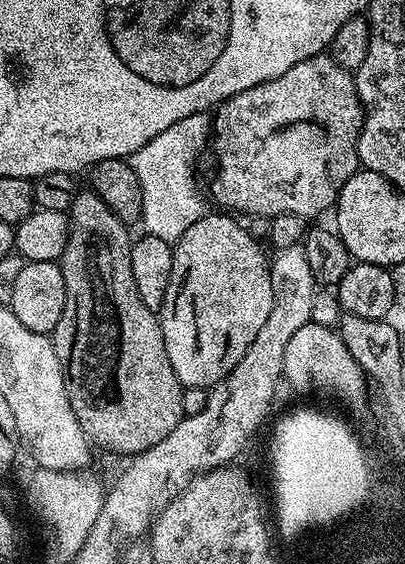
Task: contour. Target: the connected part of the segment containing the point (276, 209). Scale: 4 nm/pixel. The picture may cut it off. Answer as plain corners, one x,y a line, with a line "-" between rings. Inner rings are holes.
318,55
311,59
303,59
303,63
295,63
295,67
291,67
291,71
283,71
283,75
279,75
279,79
271,79
267,83
256,85
242,93
236,93
229,100
216,106
215,116
211,121
211,149
217,152
217,174
213,177
214,199
219,204
226,205
226,207
221,206
226,210
234,209
234,211
229,210
234,214
250,213
251,216
262,217
262,219
278,217
284,213
294,213
300,217
312,219
312,217
319,216
320,213
327,212
328,209
330,212
336,206
337,196
343,187
343,183
347,183
347,179
351,179
351,175
357,172
359,168
357,140
361,134
362,120
363,110
361,100
357,94
357,82
354,74
329,55

